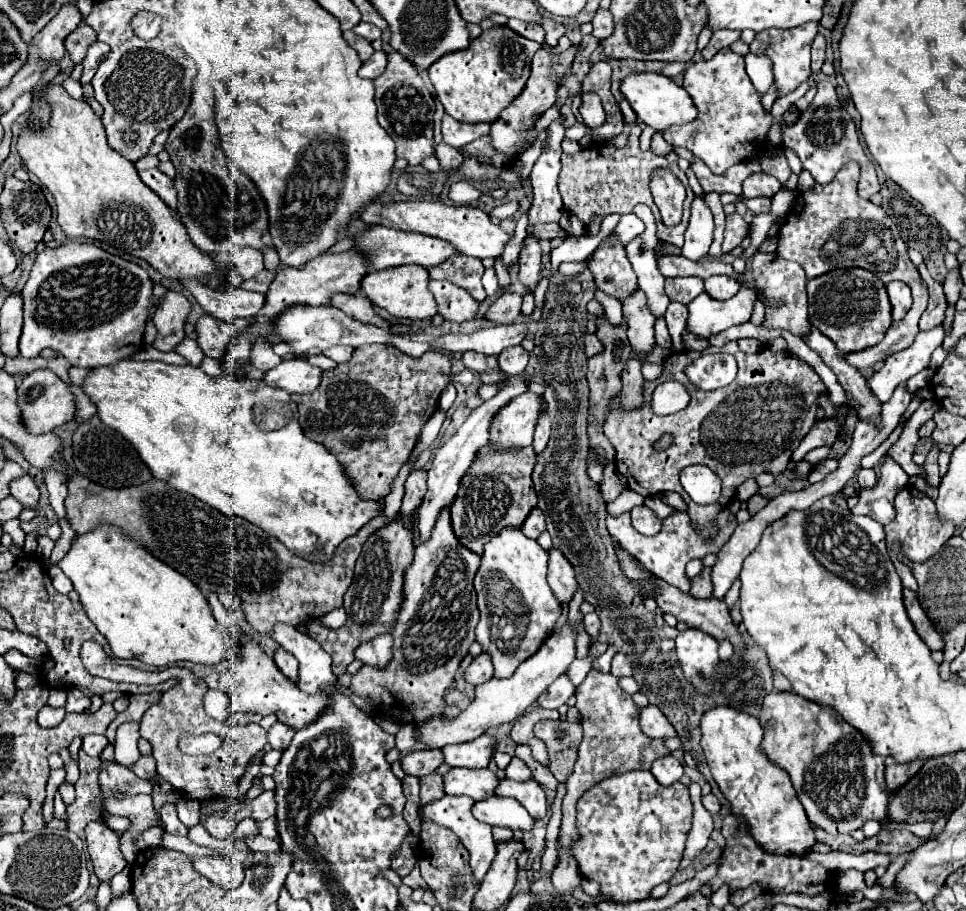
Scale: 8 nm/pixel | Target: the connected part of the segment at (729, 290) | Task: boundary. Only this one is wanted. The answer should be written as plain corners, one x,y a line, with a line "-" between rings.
726,275
708,277
704,283
706,283
706,293
712,299
720,299
720,301
726,301
726,299
734,297
740,289
740,283
734,281
732,277
726,277

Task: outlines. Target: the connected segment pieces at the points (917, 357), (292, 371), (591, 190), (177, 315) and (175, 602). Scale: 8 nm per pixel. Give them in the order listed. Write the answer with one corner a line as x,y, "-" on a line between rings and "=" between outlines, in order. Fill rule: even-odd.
944,327
920,331
916,341
908,349
888,357
884,367
866,381
874,397
878,397
878,401
882,403
888,401
898,383
910,379
912,375
920,373
930,365
932,351
940,347
942,341
944,341
=
288,359
270,369
264,381
272,387
282,387
288,393
312,393
320,385
322,369
304,359
=
632,127
630,135
628,135
628,143
626,147
614,147
614,145
606,145
606,143
598,143
592,147
586,147
574,155
562,155
562,171
558,177
558,189
562,197
564,208
575,214
584,227
590,225
592,217
606,217
610,213
630,213
634,209
634,205
638,203
646,203
654,217
656,217
656,237
662,243
670,243
674,247
682,247
684,245
684,231
688,225
688,217
690,217
690,203
694,199
694,193
688,185
688,179
684,175
684,171
680,171
680,167
676,163
670,163
666,157
658,157
652,151
642,151
638,145
638,137
640,137
640,127
-
674,165
674,173
676,177
684,183
686,187
686,201
684,201
684,217
680,221
680,225
676,227
666,227
660,219
660,213
652,201
650,195
650,175
654,169
658,167
670,167
=
168,291
154,315
156,339
152,347
158,351
174,351
184,339
184,321
190,313
190,301
182,293
=
102,525
86,535
78,535
68,555
56,565
72,581
74,589
80,595
80,603
86,609
86,615
106,637
116,657
134,657
156,667
176,661
216,665
224,659
224,639
220,637
218,625
212,617
212,609
202,591
184,575
152,557
144,547
130,541
120,529

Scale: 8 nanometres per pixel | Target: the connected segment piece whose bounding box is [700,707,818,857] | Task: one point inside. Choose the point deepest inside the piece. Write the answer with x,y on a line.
759,793

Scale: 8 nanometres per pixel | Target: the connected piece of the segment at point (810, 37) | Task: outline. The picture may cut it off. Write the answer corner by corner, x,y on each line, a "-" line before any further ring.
812,21
812,23
804,23
800,27
792,27
792,29
768,29
764,33
758,33
758,37
750,43
750,51
756,55
766,55
772,59
774,63
774,83
778,85
780,95
786,95
790,91
794,91
802,81
806,81
810,77
810,45
814,41
814,37
818,35
820,23

